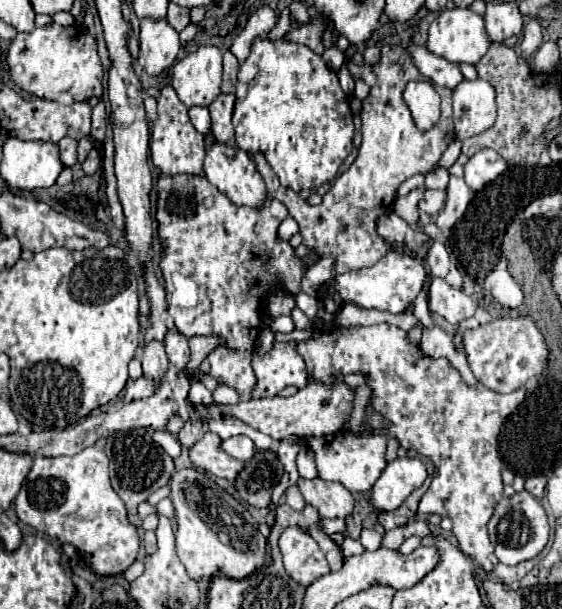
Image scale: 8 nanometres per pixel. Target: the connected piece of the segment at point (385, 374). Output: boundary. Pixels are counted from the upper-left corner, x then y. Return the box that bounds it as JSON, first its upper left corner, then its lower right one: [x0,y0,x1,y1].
[296,324,526,572]

